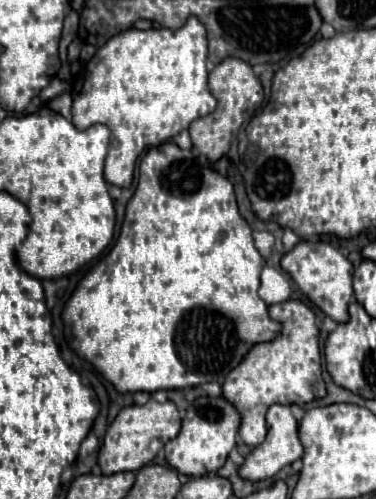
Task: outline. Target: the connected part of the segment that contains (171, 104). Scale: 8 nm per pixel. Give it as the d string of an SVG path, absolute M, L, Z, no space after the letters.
M191 16L179 30L129 28L113 36L89 60L85 78L73 96L71 114L79 130L89 128L89 124L105 124L111 130L105 180L129 188L135 160L143 150L171 140L195 118L211 114L215 104L207 86L205 26Z

